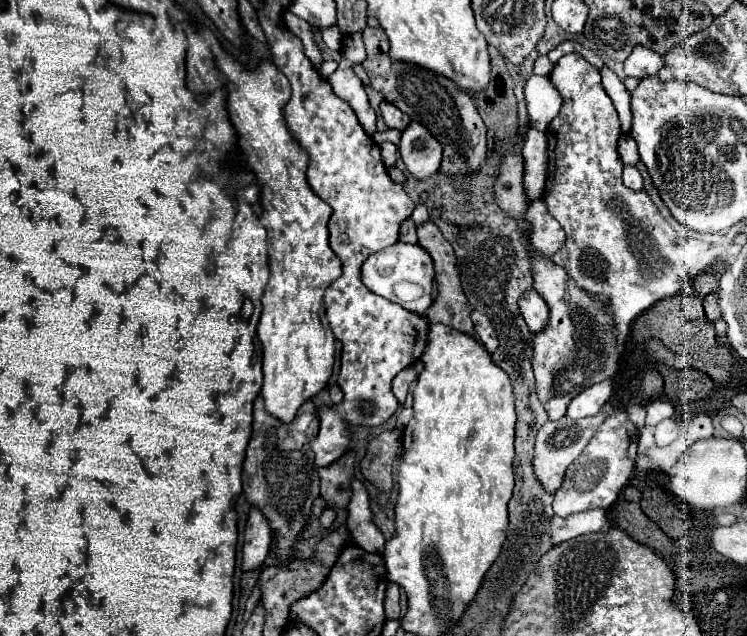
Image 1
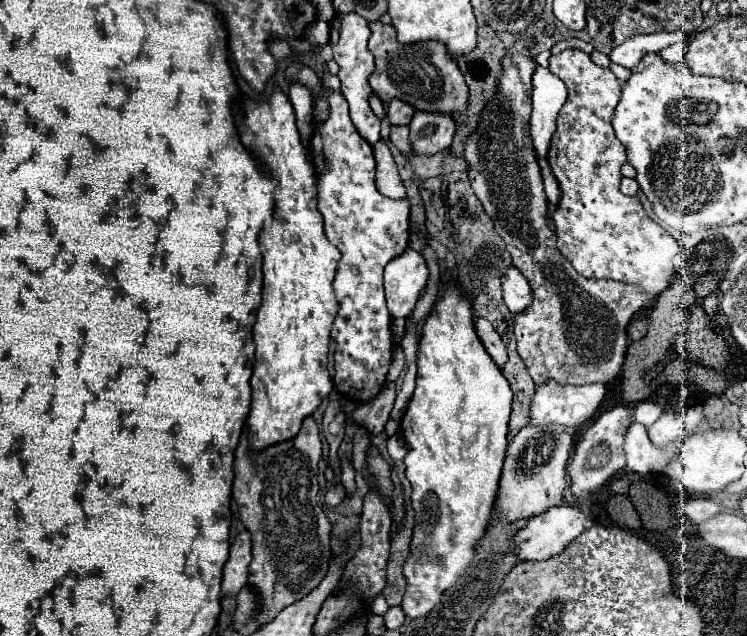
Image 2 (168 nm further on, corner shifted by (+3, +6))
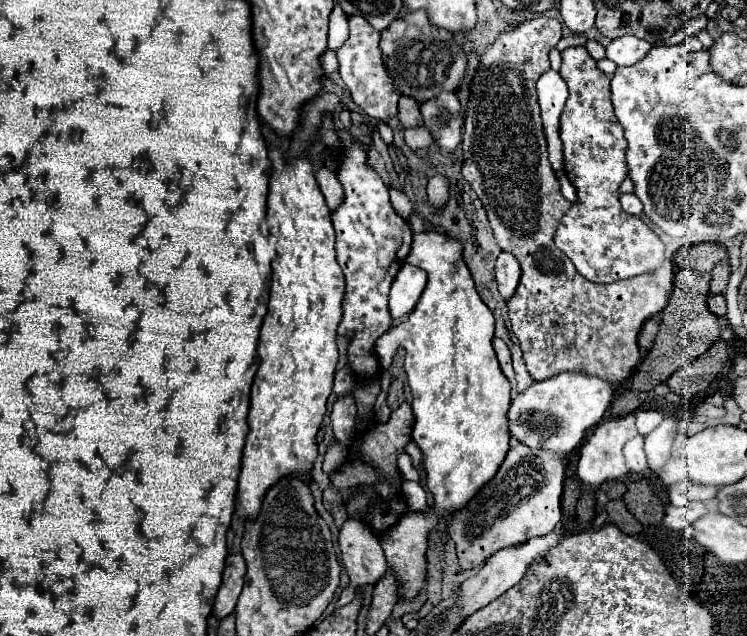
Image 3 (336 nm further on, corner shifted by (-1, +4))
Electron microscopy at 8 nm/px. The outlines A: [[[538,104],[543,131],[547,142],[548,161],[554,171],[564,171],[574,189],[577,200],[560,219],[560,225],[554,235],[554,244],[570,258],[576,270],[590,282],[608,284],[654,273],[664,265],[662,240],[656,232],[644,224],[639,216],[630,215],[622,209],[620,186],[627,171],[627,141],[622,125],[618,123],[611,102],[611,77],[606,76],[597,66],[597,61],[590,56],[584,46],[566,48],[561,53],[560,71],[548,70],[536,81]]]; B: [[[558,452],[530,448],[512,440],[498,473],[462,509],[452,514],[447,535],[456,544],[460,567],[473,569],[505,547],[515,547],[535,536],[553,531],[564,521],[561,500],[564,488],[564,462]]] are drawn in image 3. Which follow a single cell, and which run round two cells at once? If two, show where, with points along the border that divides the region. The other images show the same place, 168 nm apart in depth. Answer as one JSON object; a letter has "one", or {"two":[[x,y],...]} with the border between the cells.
{"A":{"two":[[558,73],[568,91],[559,115],[558,128],[562,142],[563,169]]},"B":"one"}

